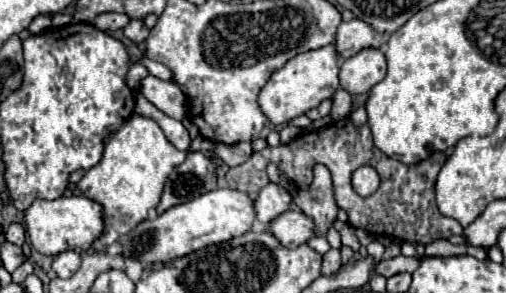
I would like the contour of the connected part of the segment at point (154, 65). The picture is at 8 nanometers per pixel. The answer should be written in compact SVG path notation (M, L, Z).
M141 57L139 59L139 63L151 73L151 75L155 75L155 77L159 77L159 79L165 79L165 81L171 81L171 71L165 67L165 65L161 65L161 63L157 63L157 61L151 61L149 57Z

